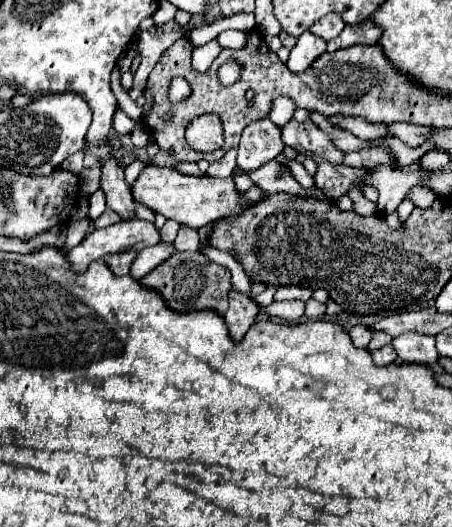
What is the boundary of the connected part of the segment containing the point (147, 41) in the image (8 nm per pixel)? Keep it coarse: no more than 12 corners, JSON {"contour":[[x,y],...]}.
{"contour":[[139,31],[135,47],[141,65],[133,77],[129,97],[135,101],[147,75],[169,49],[183,37],[181,31]]}

